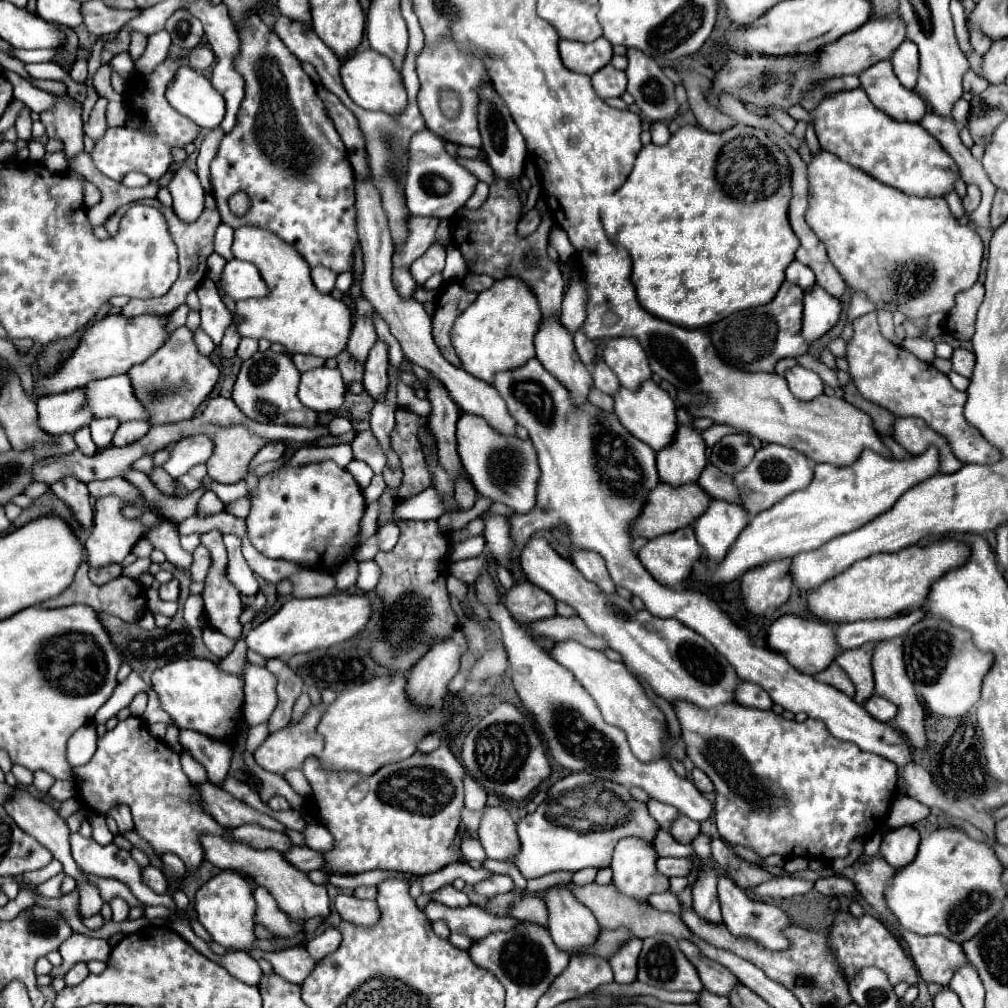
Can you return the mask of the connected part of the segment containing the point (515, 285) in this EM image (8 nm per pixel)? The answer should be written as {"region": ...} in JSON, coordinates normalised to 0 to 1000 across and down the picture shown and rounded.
{"region":[[[513,276],[493,278],[485,288],[477,290],[473,298],[453,313],[447,325],[447,341],[457,357],[457,365],[467,373],[489,381],[493,369],[519,363],[531,353],[529,333],[537,317],[537,308],[527,286]]]}

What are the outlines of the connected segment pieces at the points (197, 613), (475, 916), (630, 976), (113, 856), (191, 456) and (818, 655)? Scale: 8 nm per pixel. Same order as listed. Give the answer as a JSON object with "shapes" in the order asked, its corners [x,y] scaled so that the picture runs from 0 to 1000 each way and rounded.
{"shapes":[[[[189,589],[184,597],[184,617],[188,621],[199,623],[199,605],[201,605],[199,589]]],[[[426,895],[420,905],[428,915],[441,913],[447,925],[459,926],[465,931],[471,931],[471,933],[481,931],[487,925],[505,923],[515,915],[507,909],[483,907],[481,903],[477,903],[473,899],[446,901],[436,897],[436,895]]],[[[624,931],[624,935],[620,935],[620,938],[616,938],[616,942],[612,942],[612,946],[608,946],[608,950],[604,950],[608,966],[610,966],[610,974],[614,974],[614,976],[630,974],[636,937],[638,935],[634,931]]],[[[76,825],[76,827],[70,827],[68,833],[70,833],[72,851],[74,851],[74,855],[78,857],[80,863],[84,863],[84,865],[88,865],[88,867],[102,869],[102,871],[116,871],[116,873],[120,873],[122,877],[126,877],[126,879],[130,881],[130,885],[134,887],[134,891],[136,891],[142,899],[160,897],[160,899],[168,901],[170,905],[176,903],[176,899],[174,899],[174,895],[172,895],[172,891],[170,891],[168,887],[154,887],[152,883],[148,883],[148,881],[140,875],[140,861],[138,861],[138,857],[130,851],[128,843],[120,843],[120,841],[116,841],[114,837],[100,839],[100,837],[96,837],[96,835],[90,833],[90,831],[82,831],[78,825]]],[[[191,433],[191,435],[184,435],[178,437],[172,446],[168,456],[160,462],[170,474],[178,474],[182,472],[188,464],[191,464],[193,460],[205,458],[205,454],[211,448],[211,438],[207,438],[205,433]]],[[[781,609],[771,613],[761,627],[761,639],[769,647],[777,649],[793,667],[805,671],[818,665],[818,661],[826,659],[830,649],[834,649],[834,641],[830,641],[826,623],[820,617],[811,617],[811,613],[791,611],[791,609]]]]}

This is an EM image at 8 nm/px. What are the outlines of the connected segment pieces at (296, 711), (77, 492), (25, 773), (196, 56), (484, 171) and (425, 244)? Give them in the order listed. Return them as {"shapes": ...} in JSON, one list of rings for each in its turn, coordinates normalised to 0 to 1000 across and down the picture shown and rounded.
{"shapes":[[[[298,690],[291,701],[291,707],[288,716],[289,717],[297,716],[305,706],[308,699],[309,695],[307,690]]],[[[72,472],[57,476],[51,486],[55,488],[57,494],[61,494],[74,510],[74,514],[82,520],[82,522],[90,522],[92,520],[92,506],[88,500],[88,488],[86,488],[86,480],[80,476],[74,476]]],[[[14,759],[11,766],[13,766],[13,770],[17,772],[17,776],[23,778],[23,780],[29,780],[29,778],[33,776],[33,766],[27,764],[27,762],[23,762],[21,759]]],[[[195,46],[189,52],[186,52],[186,62],[191,69],[205,69],[213,62],[213,54],[207,46]]],[[[453,157],[453,161],[457,161],[457,165],[463,165],[465,171],[467,171],[469,175],[473,175],[475,179],[479,179],[479,181],[483,181],[483,183],[489,183],[489,169],[485,167],[483,161],[479,161],[479,159],[475,159],[475,157],[471,157],[471,159]]],[[[406,214],[406,238],[402,240],[400,246],[396,246],[390,252],[390,262],[392,264],[406,264],[412,260],[422,248],[430,242],[432,230],[434,230],[434,216],[416,216],[416,214]]]]}

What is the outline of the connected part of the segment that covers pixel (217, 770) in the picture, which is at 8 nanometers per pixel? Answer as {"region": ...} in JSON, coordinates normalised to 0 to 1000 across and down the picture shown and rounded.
{"region":[[[180,724],[178,736],[184,746],[188,746],[197,758],[203,760],[207,776],[219,782],[229,758],[229,740],[223,736],[211,736],[205,730],[201,732],[201,728],[191,724]]]}

